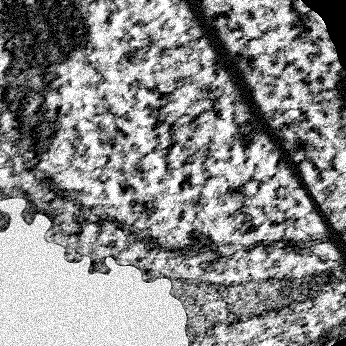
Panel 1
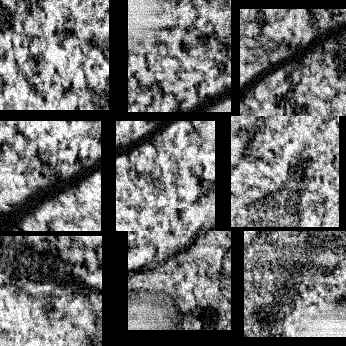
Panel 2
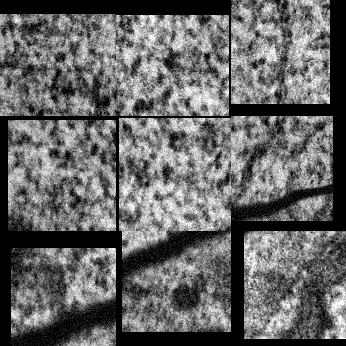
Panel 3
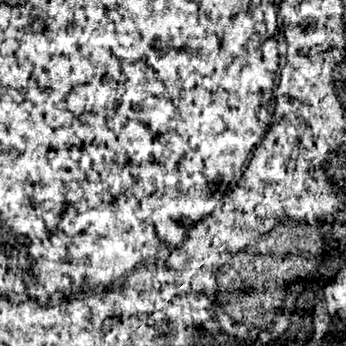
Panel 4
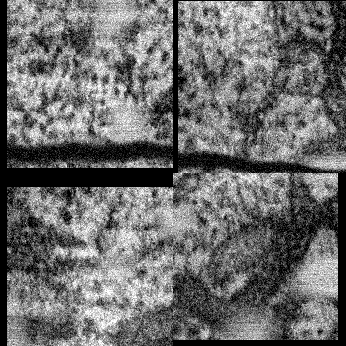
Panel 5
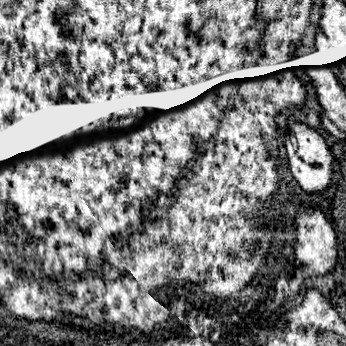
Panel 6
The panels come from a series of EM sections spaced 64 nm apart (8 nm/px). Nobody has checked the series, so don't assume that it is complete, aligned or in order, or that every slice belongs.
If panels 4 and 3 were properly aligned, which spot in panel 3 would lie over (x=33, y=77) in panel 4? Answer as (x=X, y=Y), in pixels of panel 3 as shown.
(x=48, y=95)

